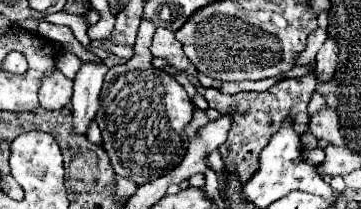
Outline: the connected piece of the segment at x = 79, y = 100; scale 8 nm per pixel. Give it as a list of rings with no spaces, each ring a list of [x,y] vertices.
[[[83,62],[75,74],[71,112],[75,132],[85,134],[89,120],[93,120],[99,106],[99,92],[103,86],[103,76],[107,74],[105,62]]]

